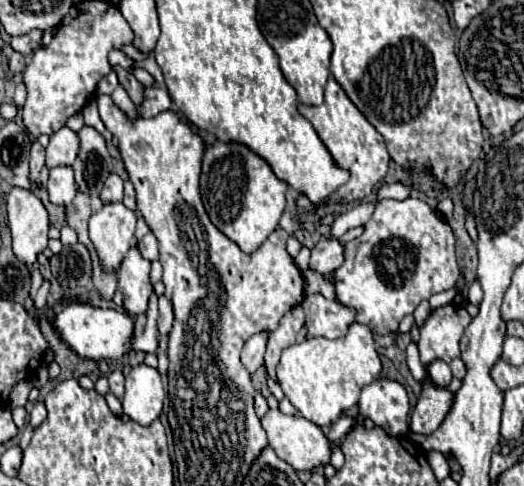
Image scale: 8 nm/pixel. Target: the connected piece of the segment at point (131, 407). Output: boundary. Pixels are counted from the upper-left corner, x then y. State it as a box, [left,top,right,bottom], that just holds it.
[122,364,164,426]

